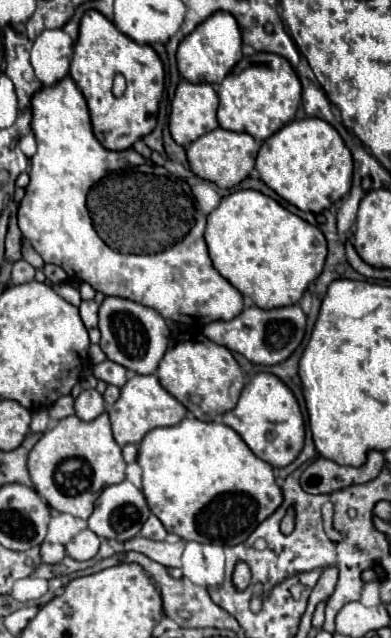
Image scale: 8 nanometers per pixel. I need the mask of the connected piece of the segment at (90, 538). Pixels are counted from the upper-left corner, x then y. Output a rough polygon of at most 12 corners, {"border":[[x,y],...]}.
{"border":[[88,528],[66,544],[74,560],[90,560],[100,548],[100,538]]}

